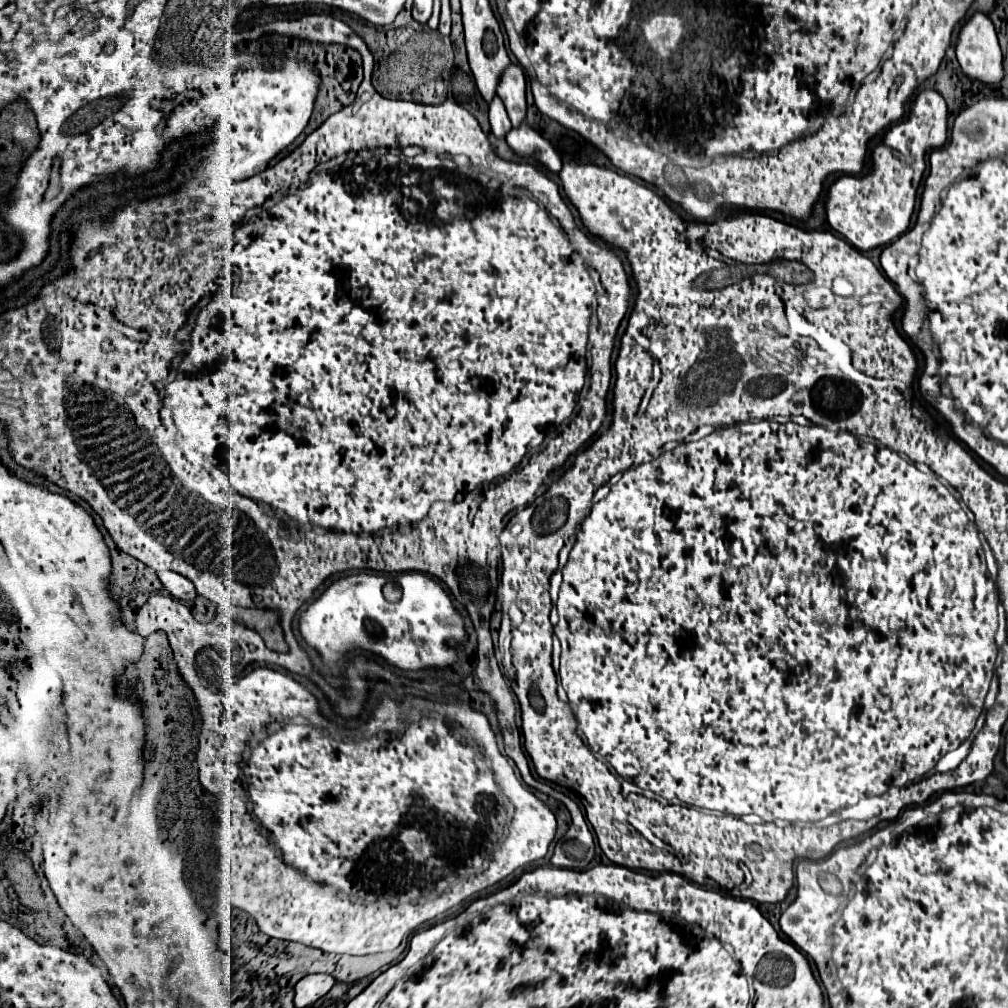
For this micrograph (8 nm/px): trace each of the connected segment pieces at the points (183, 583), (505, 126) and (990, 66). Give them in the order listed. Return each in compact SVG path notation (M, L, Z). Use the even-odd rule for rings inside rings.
M162 571L158 573L162 585L170 591L172 597L180 599L180 601L190 601L196 597L196 589L192 585L192 581L188 581L186 577L174 573L174 571Z
M494 95L494 99L490 101L490 125L496 137L504 137L512 129L512 123L506 115L506 107L502 107L502 99L498 99L498 95Z
M976 11L962 25L956 41L956 57L962 71L978 81L996 83L1002 79L1002 51L994 23Z

